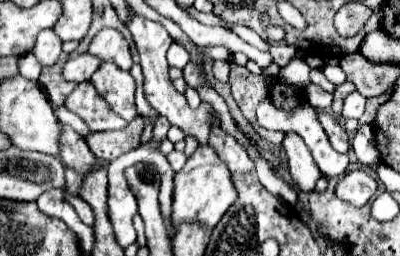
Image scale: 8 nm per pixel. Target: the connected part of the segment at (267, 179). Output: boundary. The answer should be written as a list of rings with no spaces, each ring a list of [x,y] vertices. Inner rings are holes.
[[[257,153],[255,159],[251,159],[255,163],[255,169],[257,169],[257,175],[259,175],[259,181],[283,203],[289,203],[289,205],[295,205],[297,203],[297,193],[295,189],[291,189],[283,179],[279,179],[273,169],[267,167],[267,163],[263,161],[263,157]]]

